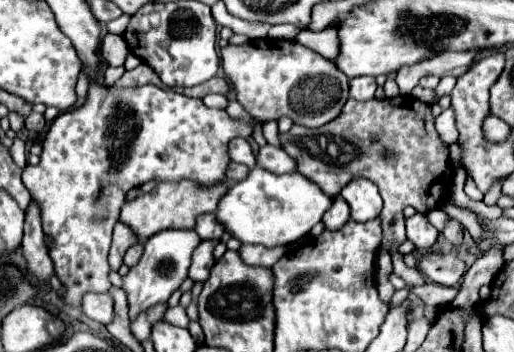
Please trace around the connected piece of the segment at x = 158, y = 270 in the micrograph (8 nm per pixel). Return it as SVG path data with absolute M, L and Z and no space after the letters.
M163 230L155 236L151 236L145 242L145 252L135 264L129 274L123 278L125 286L123 290L127 292L129 298L129 316L131 320L137 318L139 312L151 308L157 302L167 302L171 292L179 288L179 284L187 278L187 268L191 264L191 252L197 248L201 238L197 236L195 230Z

